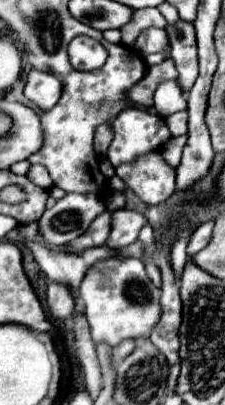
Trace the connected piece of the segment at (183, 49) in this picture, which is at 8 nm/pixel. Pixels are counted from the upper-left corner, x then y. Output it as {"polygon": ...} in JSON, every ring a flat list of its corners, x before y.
{"polygon":[[177,21,173,27,167,27,167,35,171,41,171,55,179,73,179,87,187,93,197,79,197,45,195,45,195,29,191,23]]}

